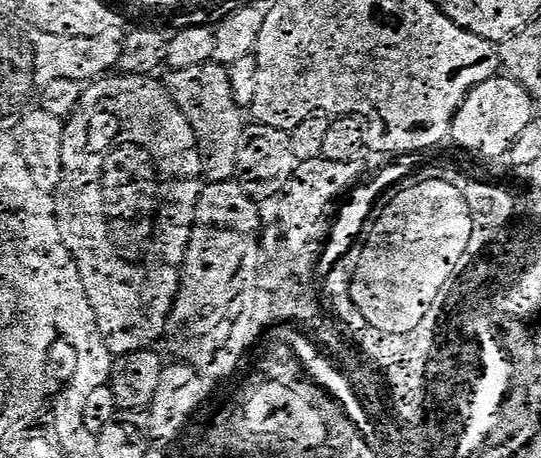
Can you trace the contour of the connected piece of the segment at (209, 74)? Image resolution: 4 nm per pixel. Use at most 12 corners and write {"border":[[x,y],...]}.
{"border":[[229,66],[176,67],[205,182],[237,184],[250,125]]}

